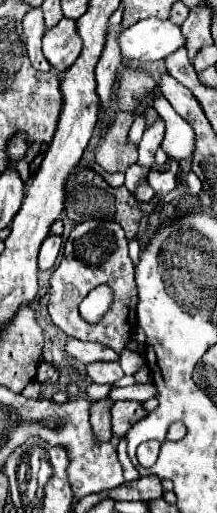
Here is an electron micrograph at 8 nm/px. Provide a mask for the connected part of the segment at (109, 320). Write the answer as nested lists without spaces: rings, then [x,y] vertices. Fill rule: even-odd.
[[[87,220],[87,222],[81,222],[77,224],[67,242],[65,242],[65,248],[63,248],[63,260],[61,264],[57,266],[57,270],[51,274],[51,288],[49,288],[49,302],[47,302],[47,308],[49,308],[49,316],[51,320],[71,338],[77,338],[77,340],[87,340],[87,342],[101,342],[113,350],[117,350],[119,354],[125,350],[125,344],[127,340],[133,336],[135,328],[137,328],[137,318],[135,318],[135,312],[137,312],[137,288],[135,288],[135,270],[133,270],[133,262],[127,254],[127,238],[125,238],[125,232],[123,228],[117,224],[117,222],[109,222],[109,220]],[[97,286],[109,286],[113,290],[113,302],[111,302],[111,308],[107,310],[107,314],[95,322],[95,324],[89,324],[85,322],[81,316],[79,316],[79,304],[81,300]]]

